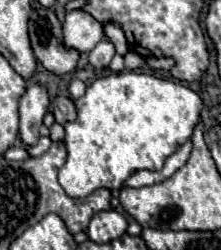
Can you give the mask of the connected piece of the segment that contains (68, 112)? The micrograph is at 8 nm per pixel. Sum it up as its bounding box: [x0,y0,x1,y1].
[53,100,77,124]

